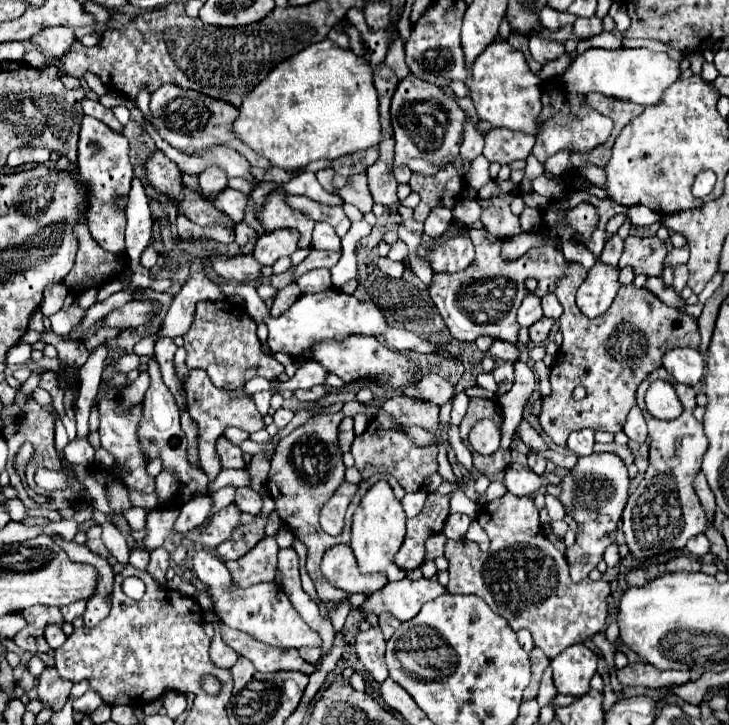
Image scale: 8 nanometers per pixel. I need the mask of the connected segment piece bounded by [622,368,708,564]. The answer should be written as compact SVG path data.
M658 368L652 374L648 374L648 378L638 386L638 392L636 392L638 408L646 410L644 394L648 386L658 378L668 380L676 388L676 394L684 406L684 412L676 420L658 420L652 416L646 418L648 434L652 438L650 466L644 472L644 478L638 484L636 492L630 494L624 514L622 514L622 532L626 532L624 534L626 546L630 554L634 556L634 560L638 560L640 564L648 562L650 556L654 554L664 554L668 550L684 550L686 542L692 536L704 534L708 526L706 512L692 488L692 480L696 472L700 470L702 456L708 448L702 424L692 416L692 410L696 406L696 400L694 400L696 392L690 386L676 382L672 374L668 374L664 368Z

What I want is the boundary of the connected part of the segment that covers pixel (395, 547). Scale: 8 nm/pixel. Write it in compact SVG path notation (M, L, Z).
M380 480L364 494L364 498L360 500L360 504L354 512L354 520L352 520L350 548L358 560L360 570L364 570L368 574L384 572L384 574L388 574L390 582L406 578L406 572L400 570L396 564L392 564L392 558L400 550L404 536L406 536L406 516L404 516L402 504L400 504L400 500L396 500L392 486L386 480Z

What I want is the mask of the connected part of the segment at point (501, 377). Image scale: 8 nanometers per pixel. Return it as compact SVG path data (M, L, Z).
M504 362L504 364L500 364L492 374L494 374L494 378L496 378L498 386L500 386L498 396L502 396L504 392L510 390L510 386L512 386L512 382L514 382L514 364L512 364L512 362Z

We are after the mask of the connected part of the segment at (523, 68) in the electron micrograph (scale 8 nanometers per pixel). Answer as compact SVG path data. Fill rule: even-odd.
M492 42L478 58L472 67L472 79L468 85L473 85L475 93L475 108L481 121L488 121L496 128L510 128L510 130L522 130L528 134L536 134L540 128L538 114L540 114L540 78L530 70L524 54L520 50L514 50L508 42Z

